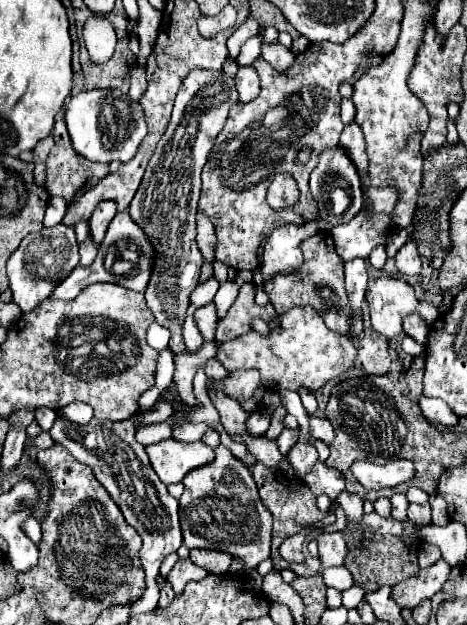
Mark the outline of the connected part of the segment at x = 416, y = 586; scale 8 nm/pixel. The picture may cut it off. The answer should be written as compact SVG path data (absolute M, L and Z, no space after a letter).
M439 559L435 565L421 569L419 577L411 577L393 585L395 602L402 608L414 609L423 599L431 599L443 587L449 577L449 571L449 563Z

